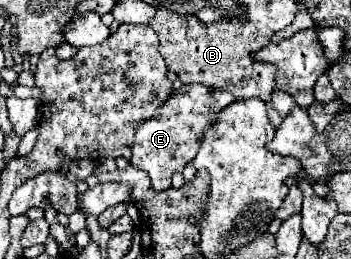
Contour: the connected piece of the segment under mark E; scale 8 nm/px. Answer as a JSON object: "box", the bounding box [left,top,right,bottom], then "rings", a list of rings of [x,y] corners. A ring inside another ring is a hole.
{"box":[129,84,227,192],"rings":[[[203,84],[181,86],[157,110],[157,116],[151,116],[145,124],[137,128],[133,140],[133,156],[129,164],[149,174],[153,190],[157,192],[167,190],[171,186],[173,174],[181,172],[195,158],[203,132],[211,126],[211,118],[215,118],[217,112],[221,112],[225,106],[227,92],[205,88]]]}

